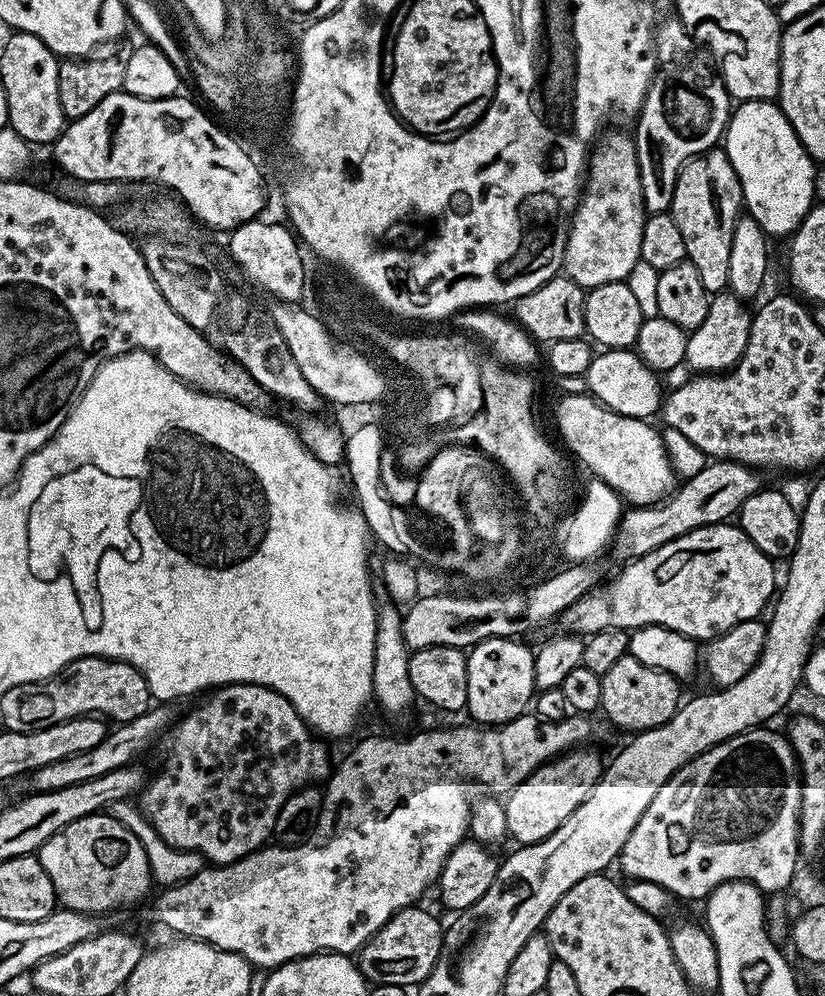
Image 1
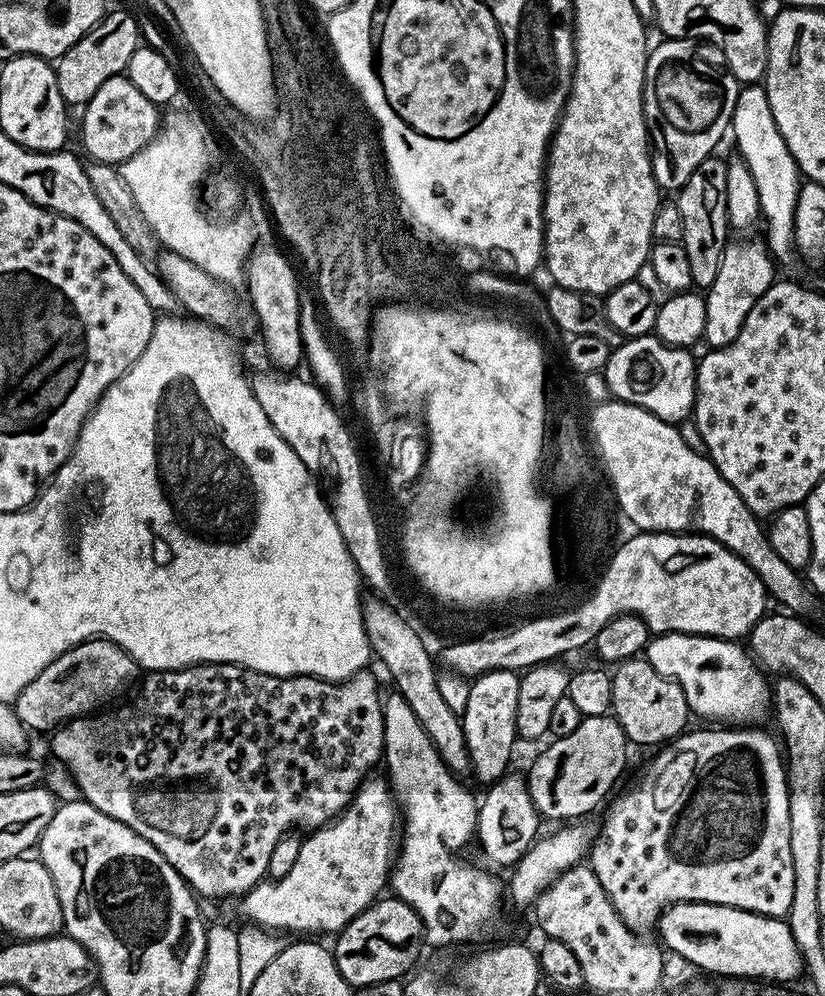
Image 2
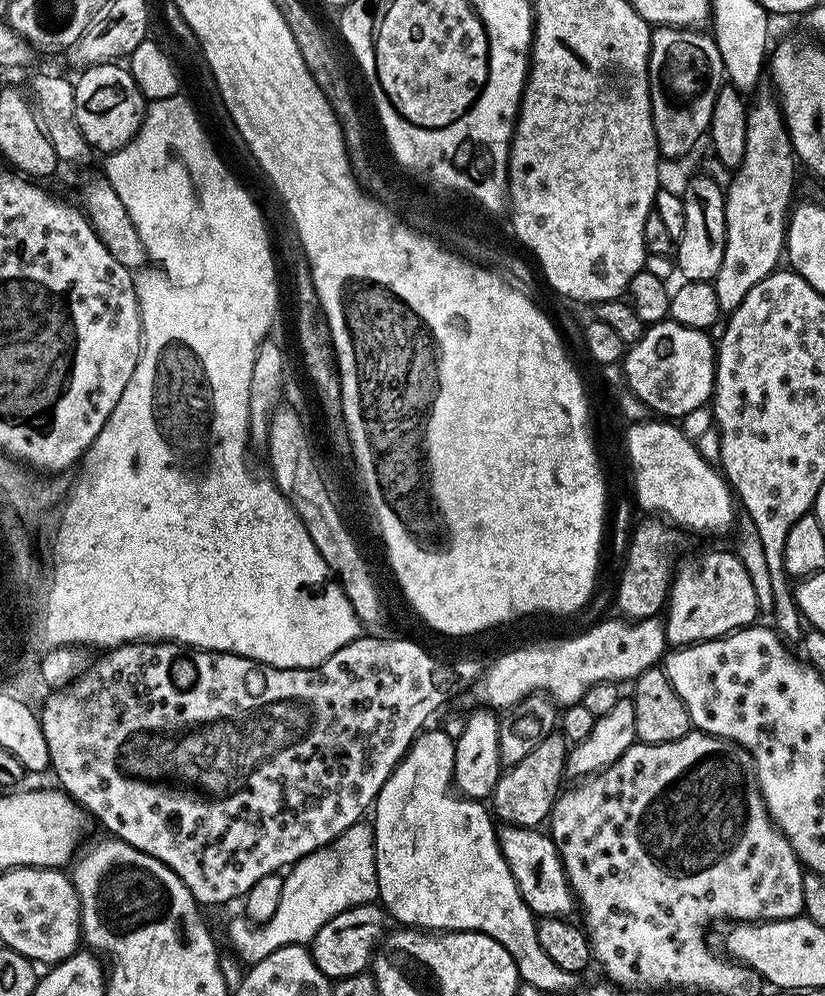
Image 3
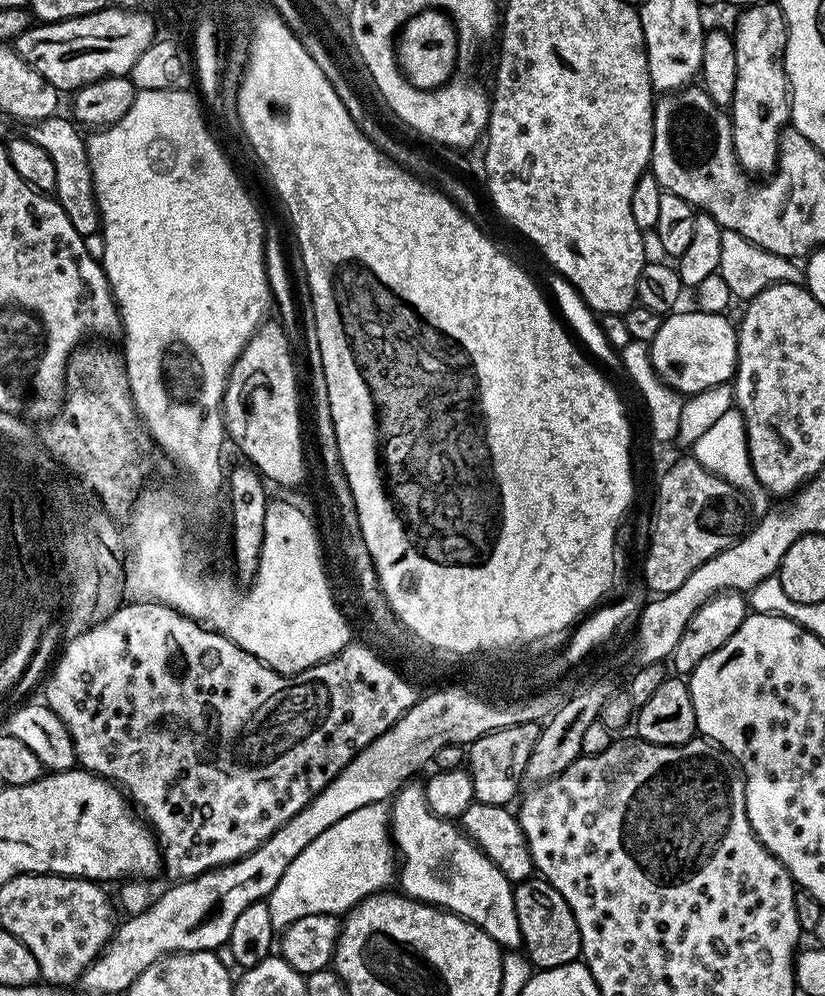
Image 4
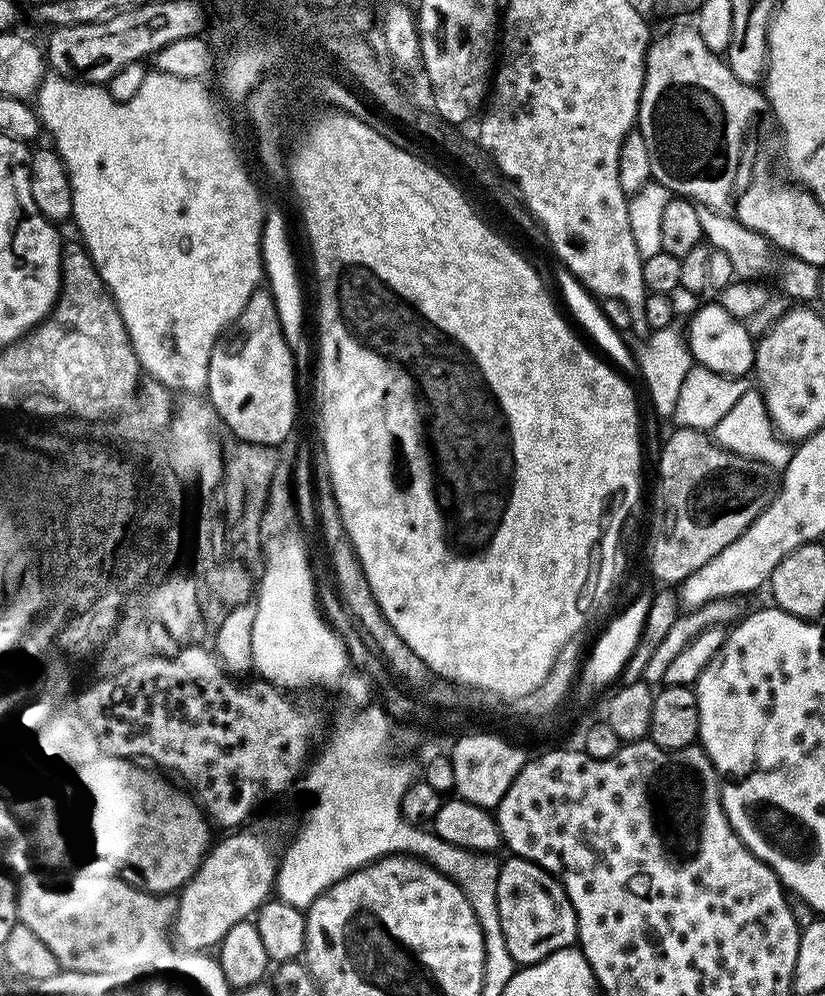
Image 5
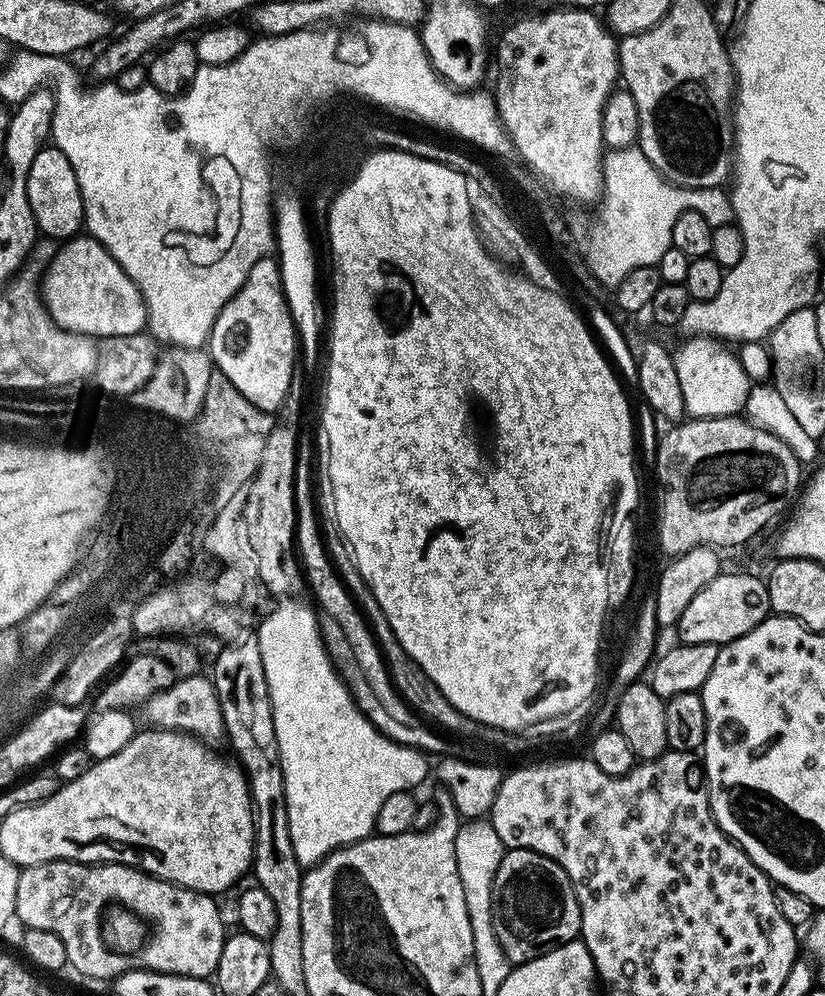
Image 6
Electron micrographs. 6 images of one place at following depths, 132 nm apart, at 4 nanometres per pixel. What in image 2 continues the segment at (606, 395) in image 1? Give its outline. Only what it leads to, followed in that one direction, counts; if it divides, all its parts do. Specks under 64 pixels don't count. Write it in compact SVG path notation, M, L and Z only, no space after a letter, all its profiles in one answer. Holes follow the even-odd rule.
M634 336L625 339L620 348L611 349L603 376L609 393L617 401L645 408L652 415L669 422L691 417L696 404L697 357L686 348L672 348L662 343L659 336Z

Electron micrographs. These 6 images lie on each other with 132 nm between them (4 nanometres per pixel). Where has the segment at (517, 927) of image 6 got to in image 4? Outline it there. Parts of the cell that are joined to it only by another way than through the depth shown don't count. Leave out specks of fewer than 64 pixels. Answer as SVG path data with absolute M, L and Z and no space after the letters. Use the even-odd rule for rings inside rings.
M543 878L521 880L512 889L514 910L518 914L518 926L523 951L537 969L575 964L581 959L578 922L562 894Z

